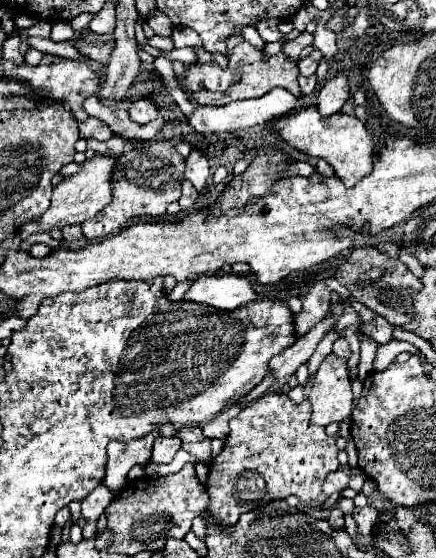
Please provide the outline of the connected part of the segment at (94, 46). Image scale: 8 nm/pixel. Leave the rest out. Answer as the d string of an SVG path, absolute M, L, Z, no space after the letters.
M78 41L76 47L78 47L80 53L88 55L90 59L96 59L96 61L106 65L110 55L112 55L112 47L116 47L116 43L114 41L104 41L104 43L84 43L84 41Z

